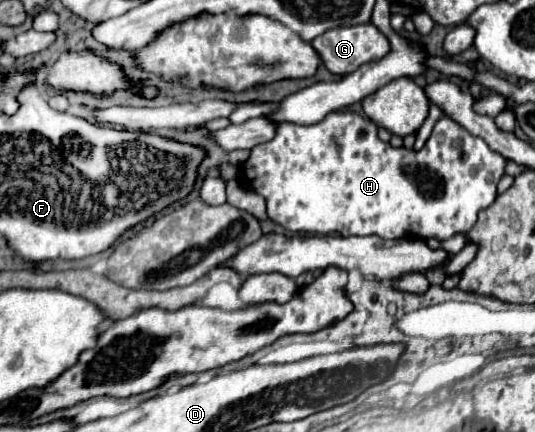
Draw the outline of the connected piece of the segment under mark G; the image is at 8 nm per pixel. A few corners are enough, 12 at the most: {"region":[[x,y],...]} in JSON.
{"region":[[373,25],[335,27],[311,41],[335,75],[387,53]]}

